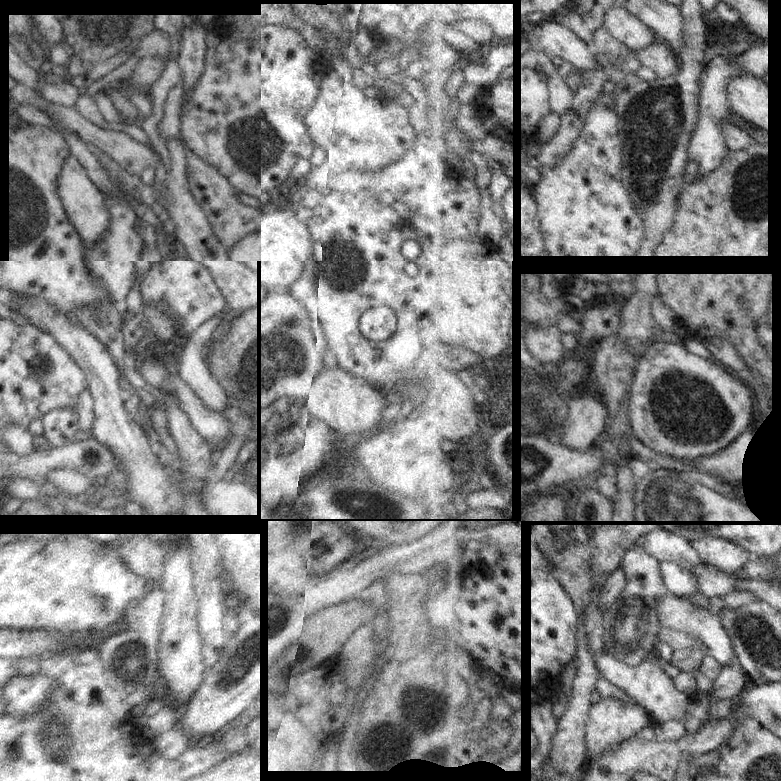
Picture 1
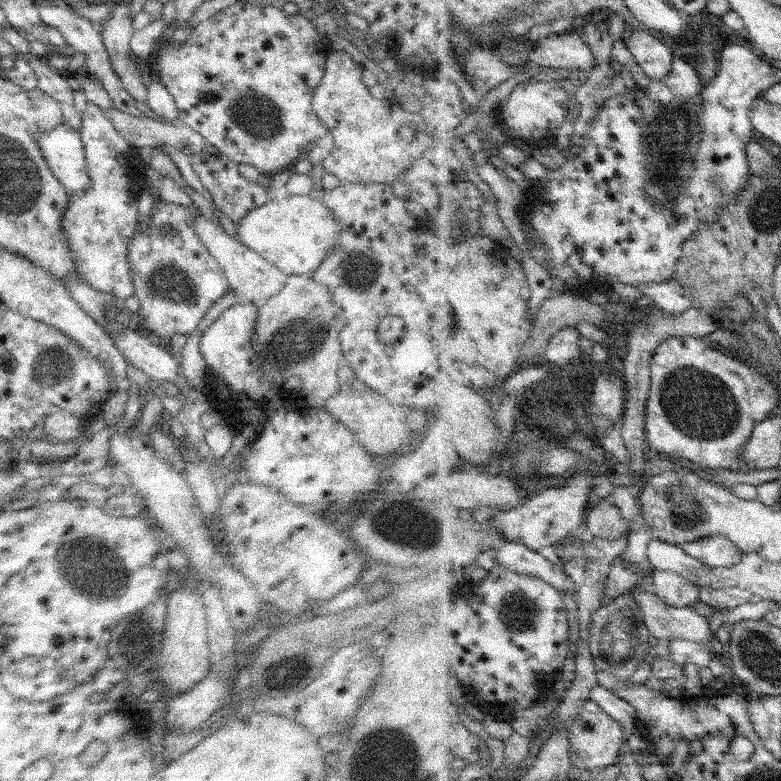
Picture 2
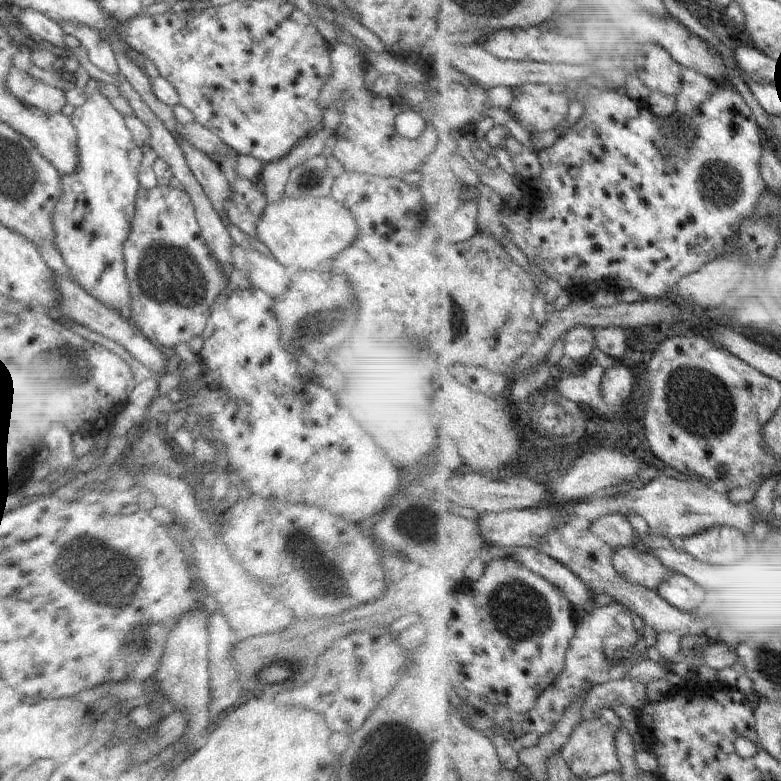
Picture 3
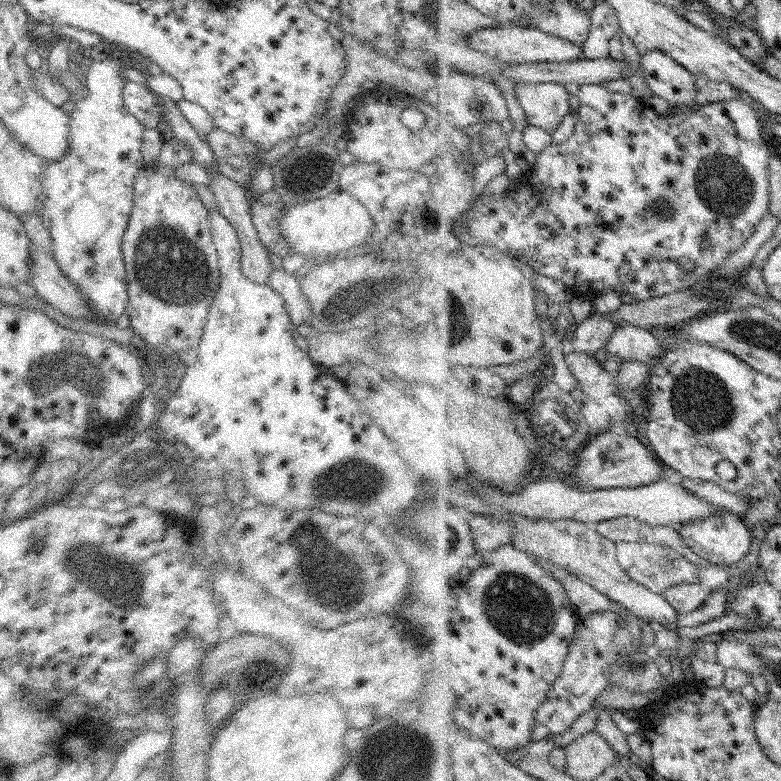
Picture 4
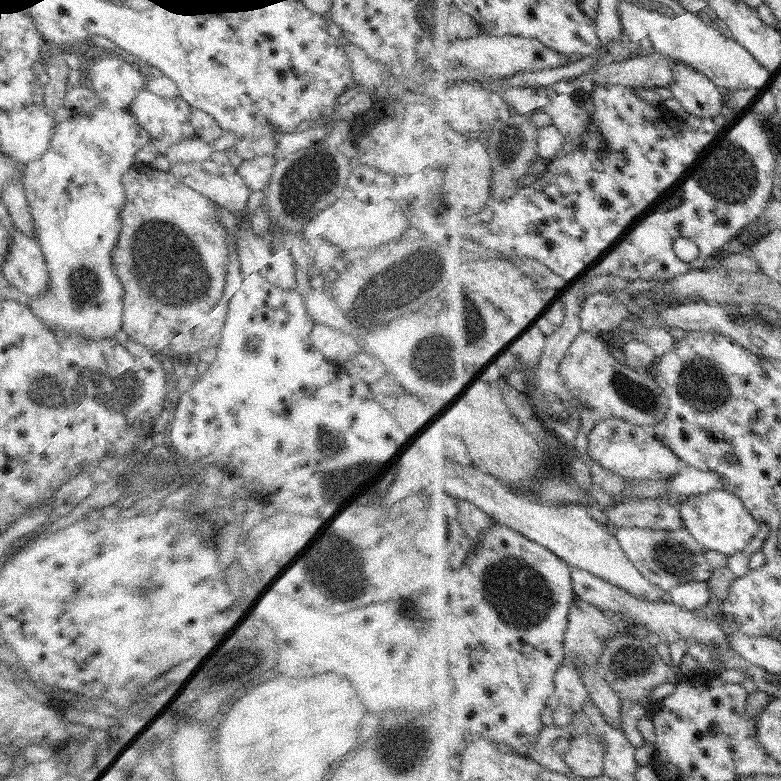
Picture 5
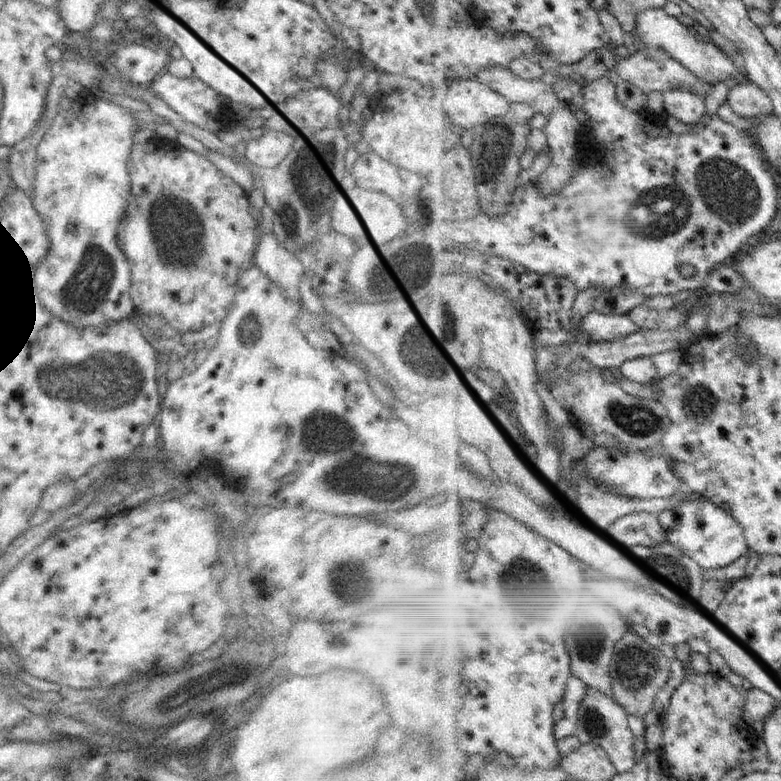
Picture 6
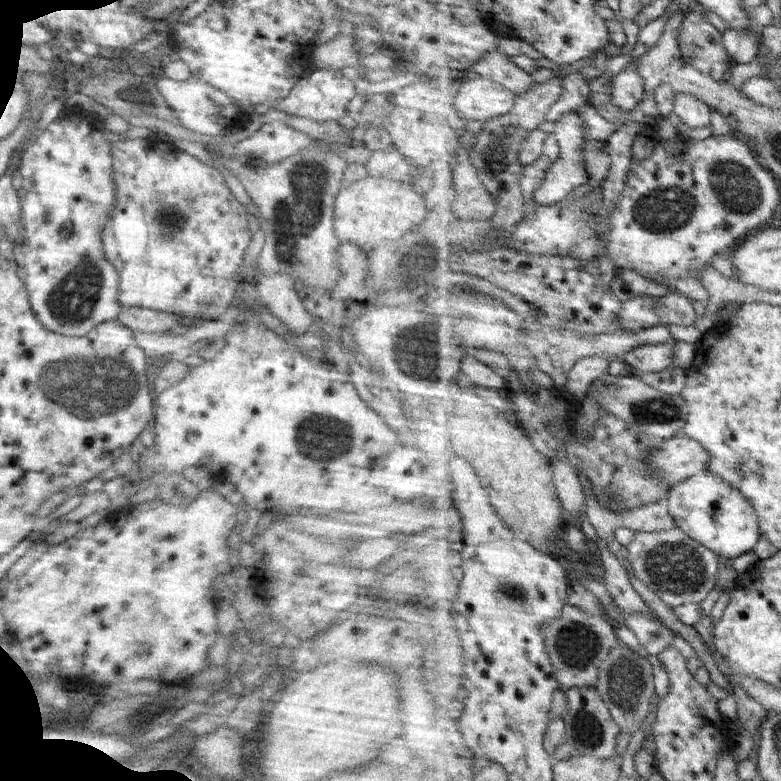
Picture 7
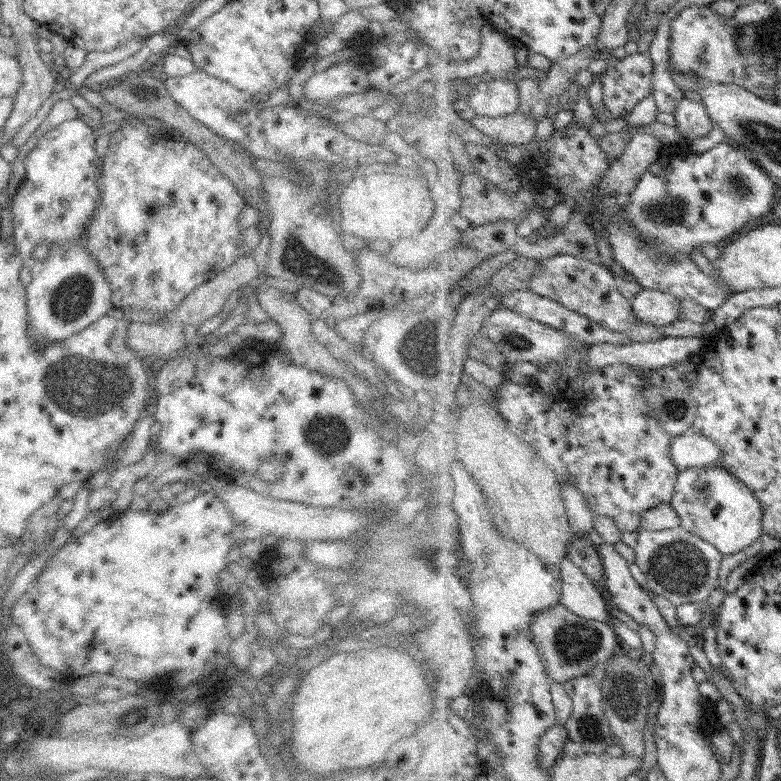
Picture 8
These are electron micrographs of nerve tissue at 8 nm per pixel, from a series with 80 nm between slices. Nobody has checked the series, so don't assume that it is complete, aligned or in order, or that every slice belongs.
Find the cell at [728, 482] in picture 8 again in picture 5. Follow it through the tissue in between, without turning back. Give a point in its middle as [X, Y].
[720, 521]

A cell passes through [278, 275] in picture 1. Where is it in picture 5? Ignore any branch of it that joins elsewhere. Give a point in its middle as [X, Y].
[363, 219]

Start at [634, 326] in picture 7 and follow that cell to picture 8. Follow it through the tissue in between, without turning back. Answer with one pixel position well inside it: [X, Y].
[654, 308]

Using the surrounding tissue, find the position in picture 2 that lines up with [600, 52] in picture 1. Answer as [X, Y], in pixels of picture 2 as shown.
[612, 67]

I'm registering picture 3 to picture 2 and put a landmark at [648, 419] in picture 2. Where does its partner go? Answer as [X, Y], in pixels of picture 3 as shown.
[648, 419]

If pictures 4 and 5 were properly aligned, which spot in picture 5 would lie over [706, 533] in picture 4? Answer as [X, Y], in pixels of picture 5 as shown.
[709, 524]

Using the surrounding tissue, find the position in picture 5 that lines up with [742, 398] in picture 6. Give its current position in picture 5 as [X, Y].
[749, 380]

